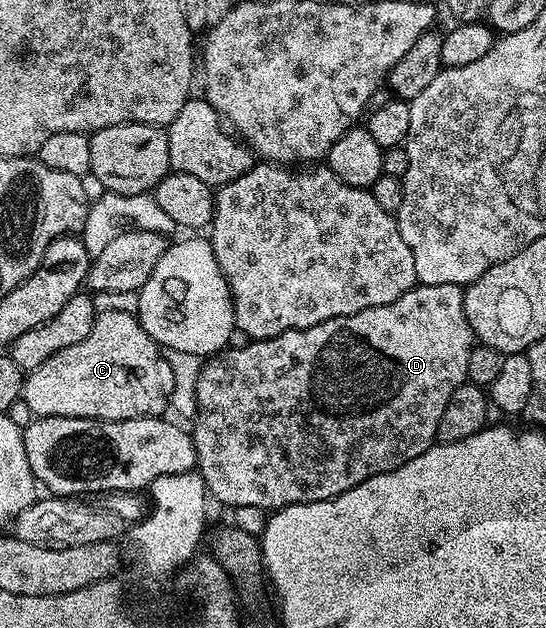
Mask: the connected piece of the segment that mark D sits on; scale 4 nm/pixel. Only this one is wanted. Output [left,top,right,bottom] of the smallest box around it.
[190,284,474,510]

